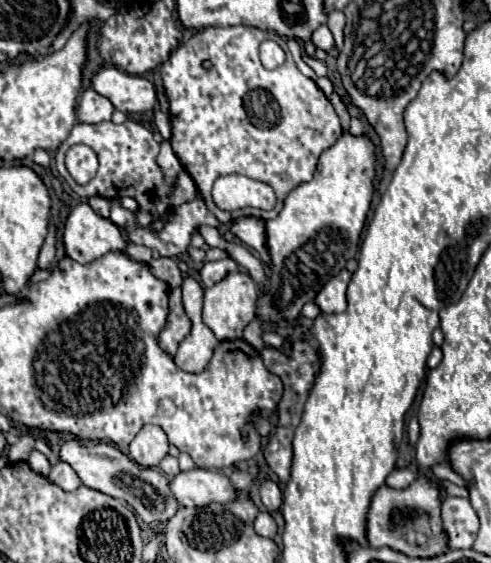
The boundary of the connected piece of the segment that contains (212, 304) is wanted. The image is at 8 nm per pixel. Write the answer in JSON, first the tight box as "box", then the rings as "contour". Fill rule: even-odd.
{"box":[203,272,257,340],"contour":[[[233,272],[221,280],[221,284],[215,284],[213,288],[205,290],[205,300],[203,300],[203,322],[217,332],[217,340],[237,340],[243,338],[243,330],[249,322],[255,320],[255,308],[257,308],[257,284],[249,278],[249,274]]]}

